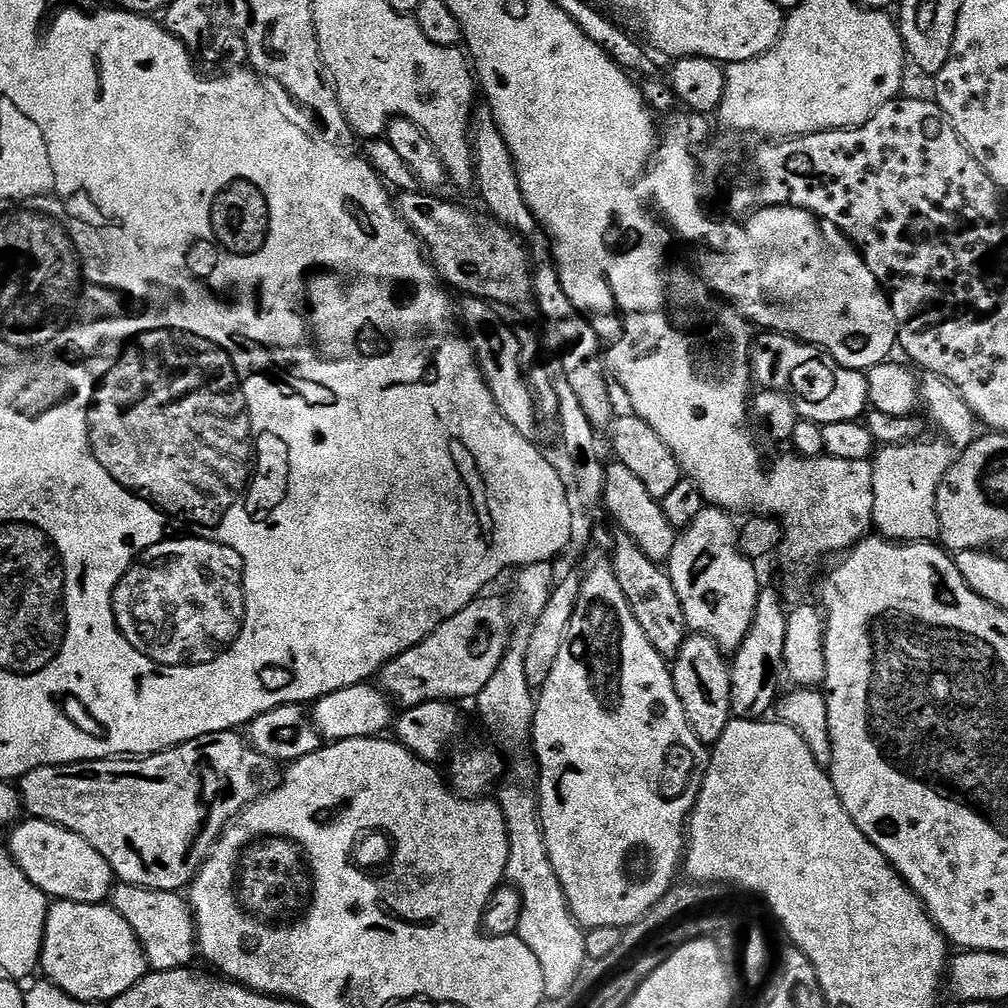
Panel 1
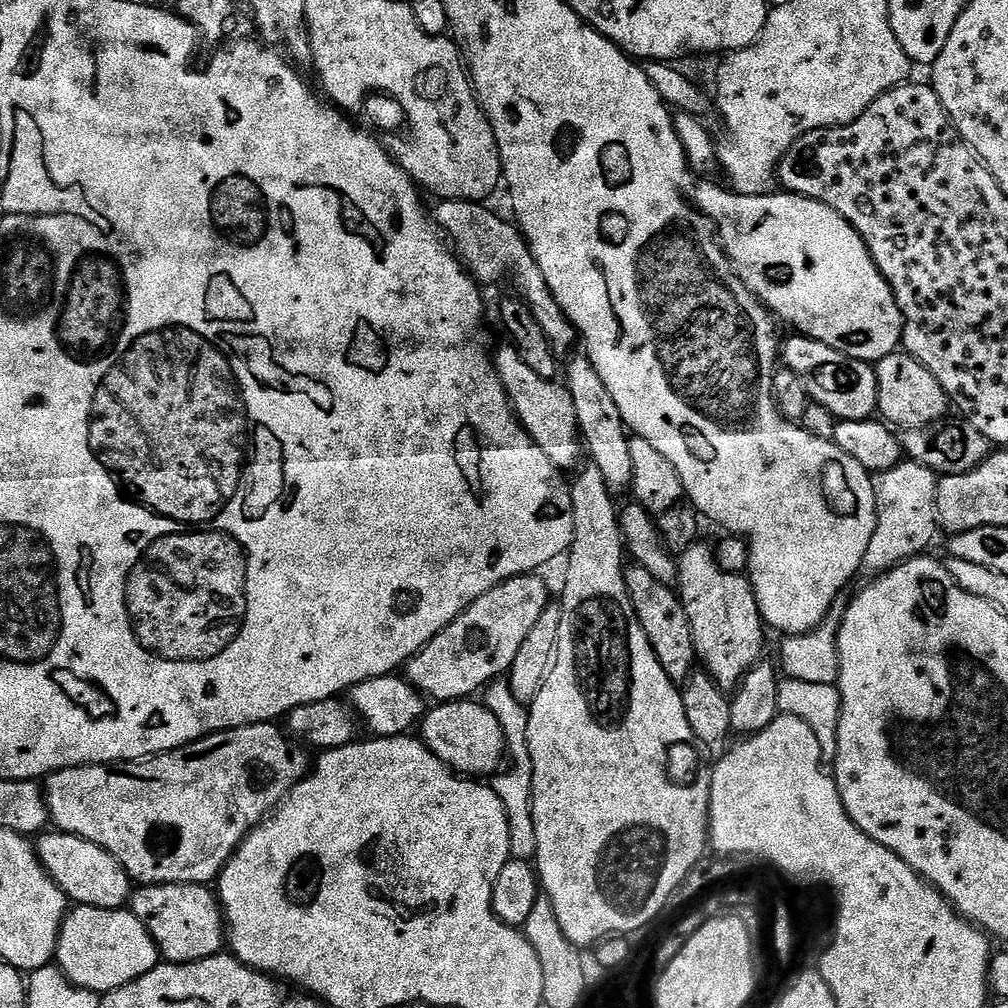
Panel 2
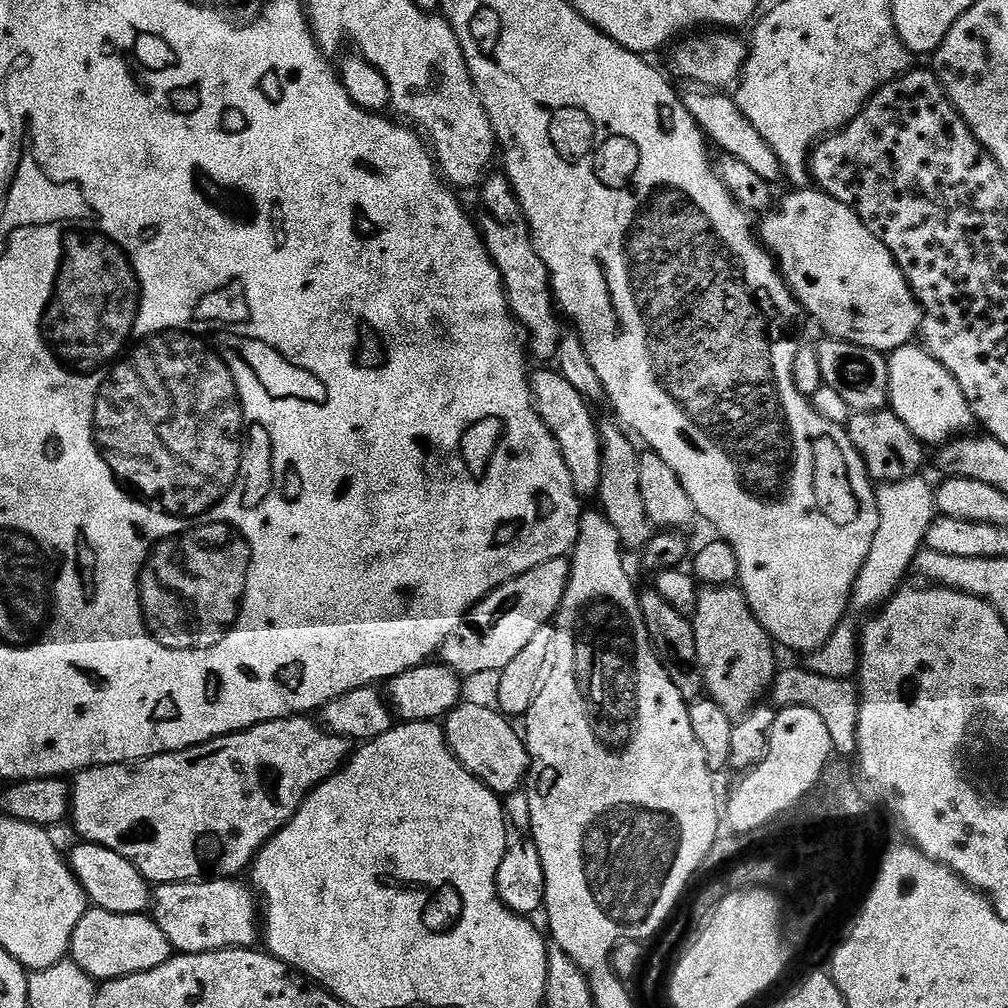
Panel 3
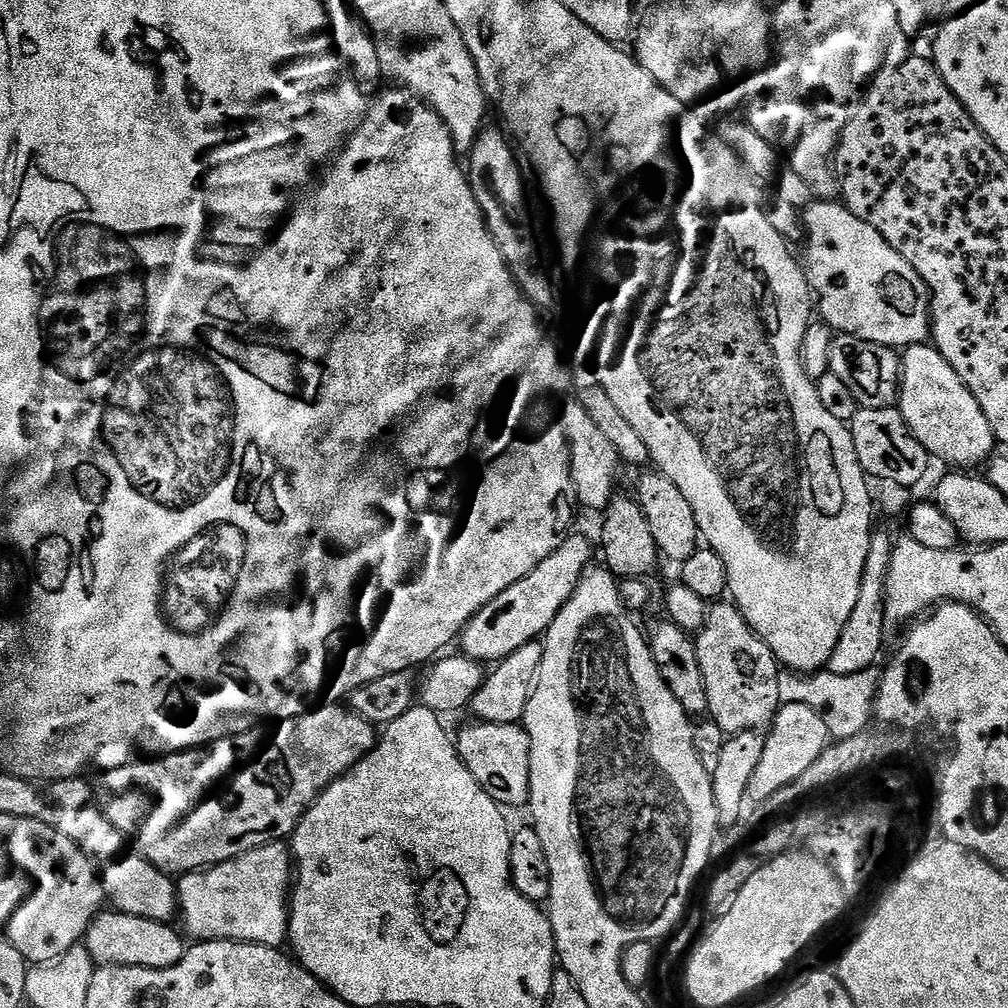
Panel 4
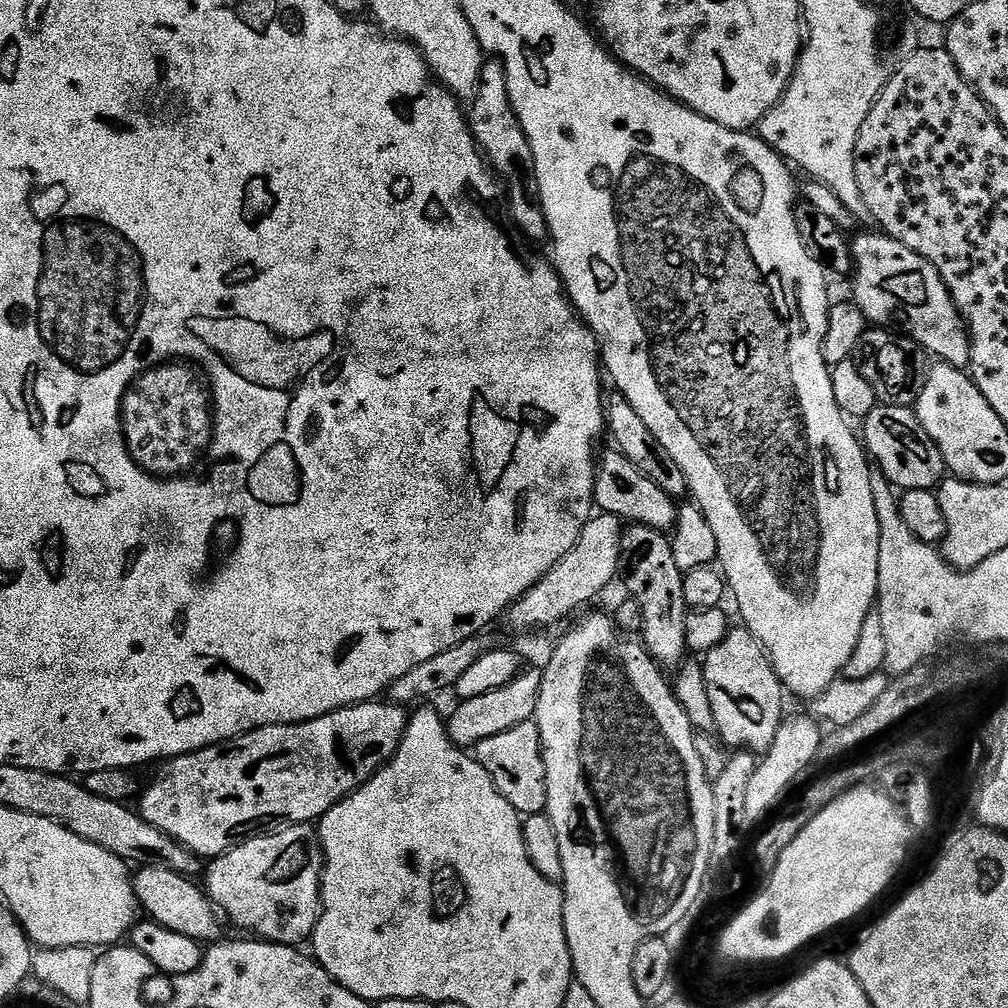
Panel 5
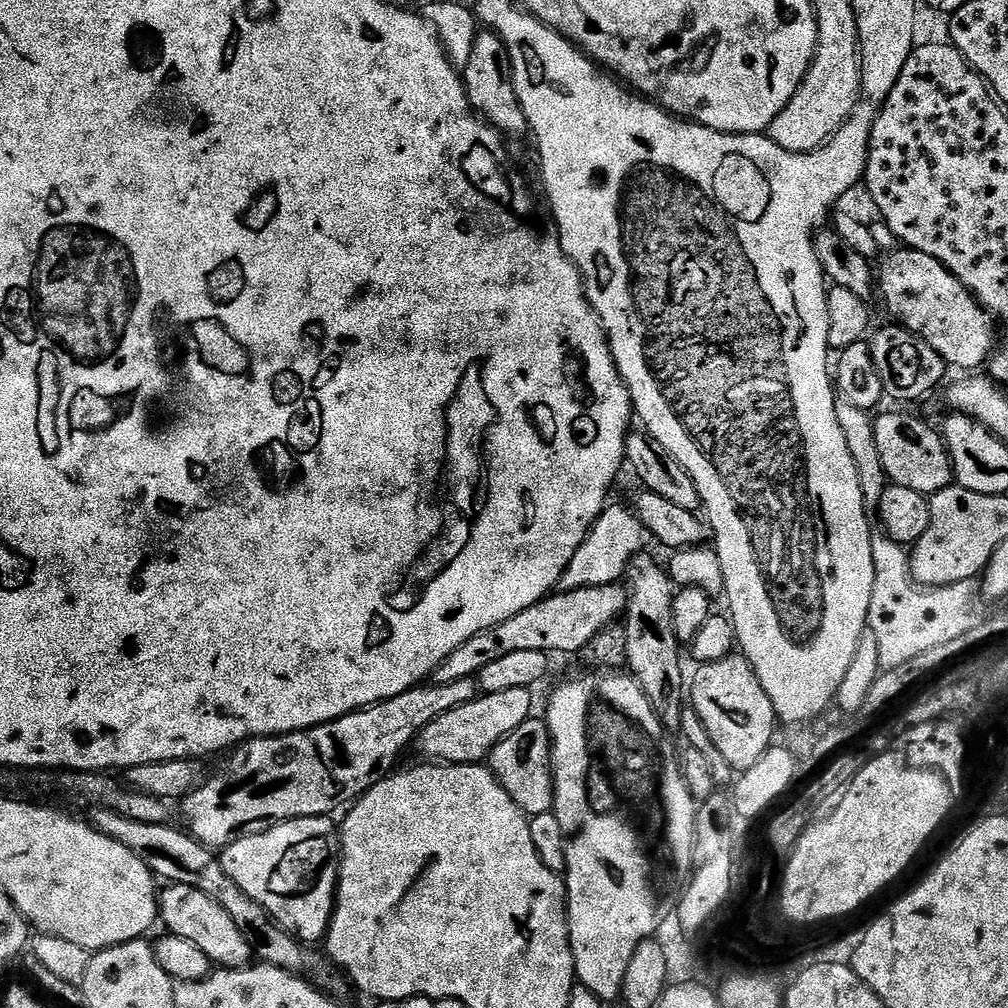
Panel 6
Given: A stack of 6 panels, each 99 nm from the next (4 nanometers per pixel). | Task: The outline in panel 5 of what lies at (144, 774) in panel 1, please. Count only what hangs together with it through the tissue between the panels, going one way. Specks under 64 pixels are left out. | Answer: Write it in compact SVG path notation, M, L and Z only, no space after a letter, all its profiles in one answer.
M365 702L363 704L349 704L346 708L339 708L338 710L334 710L330 714L326 714L325 716L319 716L318 718L314 718L313 720L304 720L300 724L271 724L270 726L266 726L265 728L255 728L252 732L247 732L246 734L242 734L241 736L236 736L232 740L225 740L222 744L211 744L209 748L202 748L198 752L187 752L185 756L174 756L171 757L163 765L164 768L164 776L160 776L157 778L156 781L153 782L152 785L149 786L148 789L141 791L138 796L138 801L140 800L140 805L138 805L138 811L140 817L145 820L148 824L153 824L158 831L164 832L168 835L171 839L176 840L177 843L181 844L182 847L188 849L193 853L193 855L199 858L215 858L217 856L223 856L225 852L228 851L229 848L233 847L234 839L232 840L232 835L235 834L239 828L244 828L247 824L256 824L259 820L284 820L280 822L287 822L289 825L294 824L307 824L309 822L316 822L319 821L320 817L324 816L328 813L328 811L336 805L336 803L345 796L349 796L351 792L355 792L356 789L361 788L367 780L371 778L373 774L380 771L381 768L384 767L385 764L388 763L389 760L395 756L396 751L400 749L400 743L402 742L402 738L404 737L404 731L408 728L408 717L409 713L405 711L403 707L399 704L394 704L391 702L383 702L384 704L380 704L381 702Z

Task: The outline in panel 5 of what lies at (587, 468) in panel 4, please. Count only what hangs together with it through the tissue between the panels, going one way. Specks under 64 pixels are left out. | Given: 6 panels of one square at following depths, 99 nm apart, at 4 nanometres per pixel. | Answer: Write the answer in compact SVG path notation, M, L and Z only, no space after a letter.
M611 450L599 457L596 470L594 504L601 513L616 516L622 522L641 524L655 532L667 533L675 529L678 504L654 482L639 472L619 450Z

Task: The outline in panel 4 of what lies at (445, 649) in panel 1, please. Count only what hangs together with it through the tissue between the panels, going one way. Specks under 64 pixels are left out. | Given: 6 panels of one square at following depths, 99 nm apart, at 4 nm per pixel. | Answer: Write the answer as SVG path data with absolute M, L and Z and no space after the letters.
M569 535L550 558L538 562L526 578L514 582L510 590L502 590L494 602L490 602L477 614L462 633L463 655L481 662L499 662L513 656L522 646L539 641L548 627L558 618L562 606L574 594L580 581L589 571L592 560L592 544L584 536Z

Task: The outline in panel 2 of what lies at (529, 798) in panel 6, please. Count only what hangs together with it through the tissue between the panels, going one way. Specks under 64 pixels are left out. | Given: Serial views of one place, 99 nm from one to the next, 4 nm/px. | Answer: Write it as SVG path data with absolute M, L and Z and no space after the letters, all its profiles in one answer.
M469 698L446 700L432 707L418 725L418 736L443 764L468 778L491 778L501 771L506 760L502 726L483 703Z

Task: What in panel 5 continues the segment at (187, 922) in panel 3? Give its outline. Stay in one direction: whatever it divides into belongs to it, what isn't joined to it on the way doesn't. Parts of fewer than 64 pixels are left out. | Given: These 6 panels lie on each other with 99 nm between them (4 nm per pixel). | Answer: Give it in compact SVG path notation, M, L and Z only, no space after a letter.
M311 823L307 824L294 824L291 826L284 826L281 832L276 832L273 836L256 836L253 840L248 840L245 844L237 843L235 846L228 849L223 856L217 856L211 861L212 864L203 873L204 884L202 880L202 888L206 893L208 899L221 913L223 911L228 915L228 920L232 924L237 924L240 928L245 928L245 933L255 934L259 939L269 943L269 944L286 944L289 946L299 945L301 942L299 940L307 941L313 930L316 928L316 922L320 917L322 911L322 905L320 903L320 878L324 871L324 849L320 846L320 838L317 829L313 827Z

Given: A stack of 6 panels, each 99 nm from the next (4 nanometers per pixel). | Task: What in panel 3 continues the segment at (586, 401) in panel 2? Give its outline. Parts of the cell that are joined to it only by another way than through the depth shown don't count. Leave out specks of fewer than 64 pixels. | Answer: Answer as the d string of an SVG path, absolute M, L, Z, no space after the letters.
M602 420L600 429L600 453L602 454L602 474L600 475L599 507L604 516L618 530L620 543L625 549L643 549L648 539L654 535L652 519L646 514L646 502L642 502L642 485L638 478L640 465L639 449L626 436L625 429L615 420Z

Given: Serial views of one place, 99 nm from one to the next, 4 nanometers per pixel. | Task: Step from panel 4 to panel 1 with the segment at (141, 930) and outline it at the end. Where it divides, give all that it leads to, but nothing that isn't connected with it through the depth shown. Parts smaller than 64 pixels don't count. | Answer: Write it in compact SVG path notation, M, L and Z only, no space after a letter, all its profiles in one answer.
M58 900L48 909L39 971L44 972L43 979L47 983L58 986L63 992L70 994L70 998L100 1006L104 1003L107 1005L129 992L142 977L148 975L150 969L134 930L130 930L130 922L126 922L126 918L122 918L122 914L118 914L111 903L79 904Z

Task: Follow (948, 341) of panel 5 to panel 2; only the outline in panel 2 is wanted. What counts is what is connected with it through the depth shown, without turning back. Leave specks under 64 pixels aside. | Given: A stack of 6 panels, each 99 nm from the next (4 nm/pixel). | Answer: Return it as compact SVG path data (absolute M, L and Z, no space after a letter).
M716 184L702 185L697 190L696 196L694 195L695 207L712 221L718 233L718 239L724 251L728 253L728 258L732 261L735 271L740 279L743 280L744 285L767 306L769 312L776 317L777 321L784 323L785 320L792 327L792 330L795 330L799 335L808 336L818 342L826 342L826 346L830 346L855 360L875 362L886 358L901 347L904 339L904 315L894 298L892 287L888 285L886 278L880 273L878 266L872 260L872 255L866 246L864 237L856 233L854 226L850 222L846 222L846 218L842 218L842 214L838 214L833 208L826 206L822 202L811 200L805 196L797 196L796 193L787 190L780 190L777 196L775 194L741 196L735 191L725 188L719 188Z

